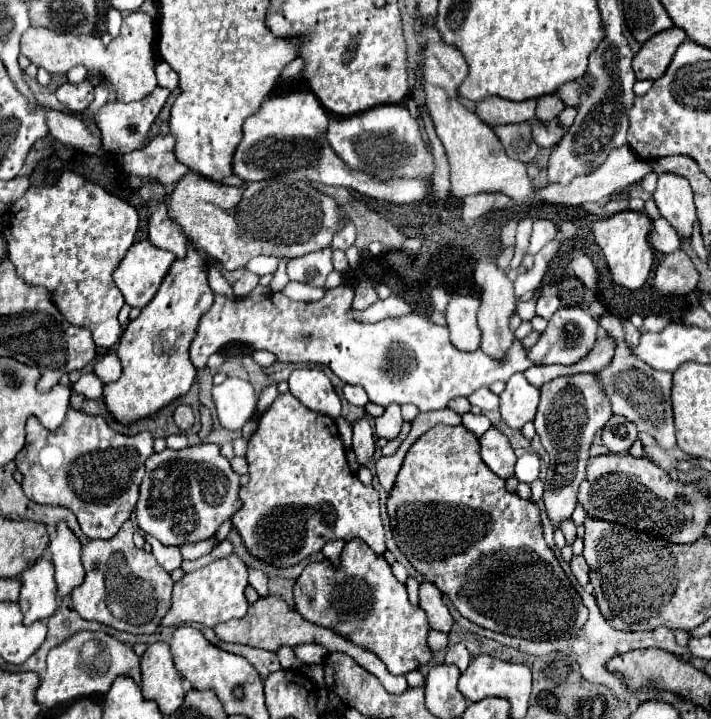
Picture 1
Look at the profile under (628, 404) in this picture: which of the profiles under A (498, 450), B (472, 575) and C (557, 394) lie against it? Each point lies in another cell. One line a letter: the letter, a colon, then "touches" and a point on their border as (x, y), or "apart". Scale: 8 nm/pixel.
A: apart
B: apart
C: touches (605, 393)

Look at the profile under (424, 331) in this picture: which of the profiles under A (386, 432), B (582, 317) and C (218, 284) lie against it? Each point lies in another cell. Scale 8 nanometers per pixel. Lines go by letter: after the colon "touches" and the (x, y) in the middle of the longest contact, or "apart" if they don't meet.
A: touches (392, 403)
B: touches (529, 358)
C: touches (225, 296)

